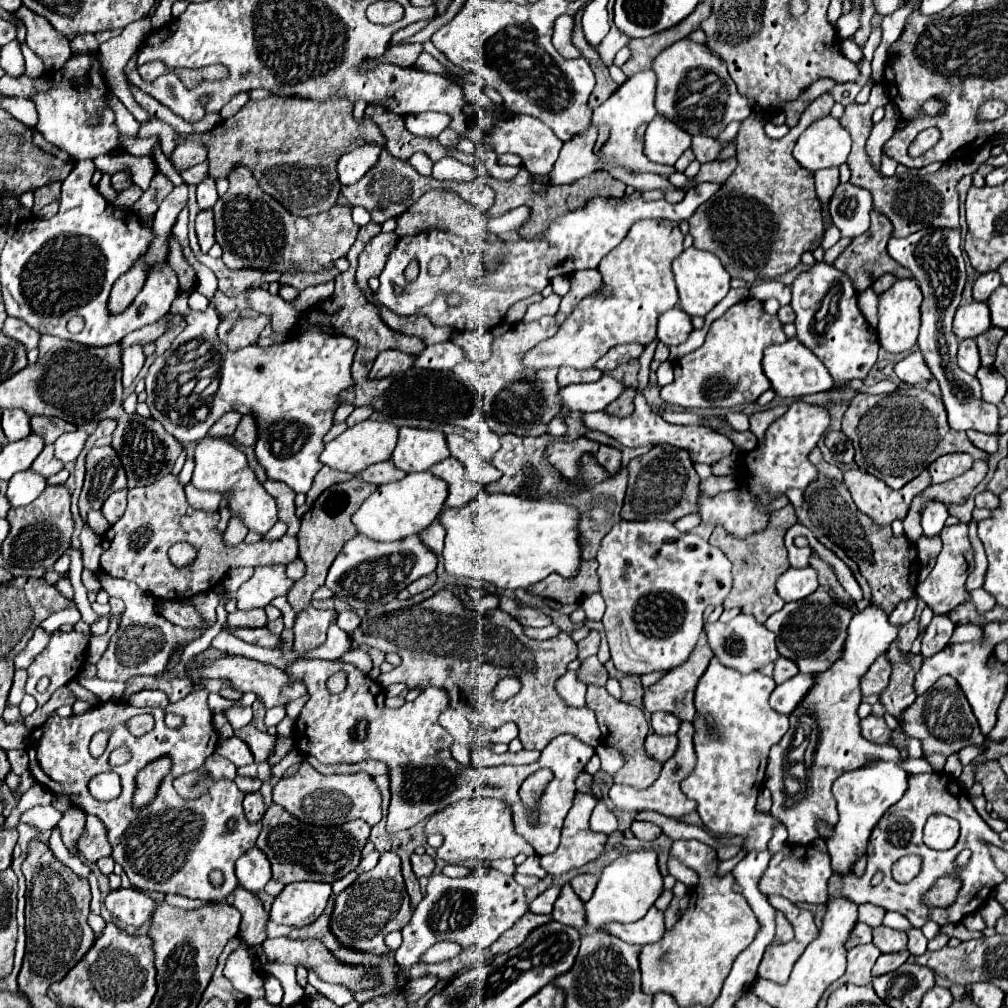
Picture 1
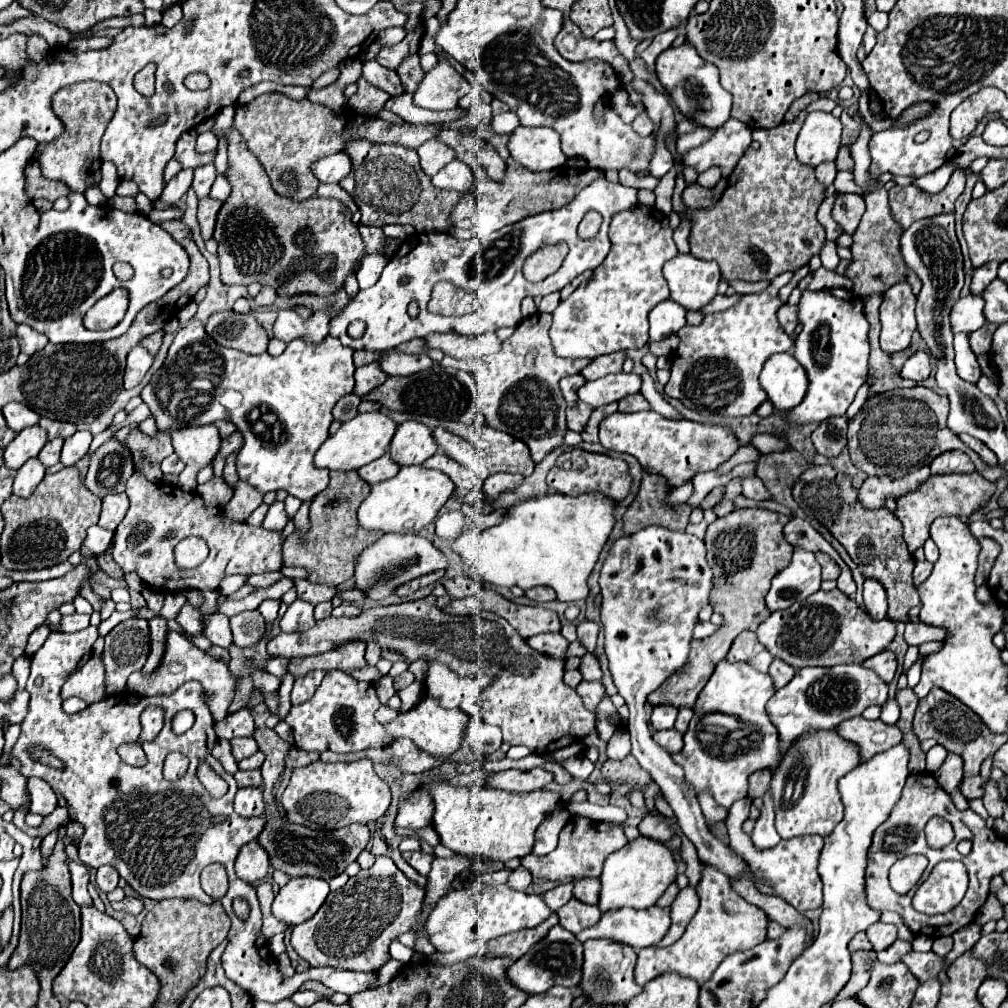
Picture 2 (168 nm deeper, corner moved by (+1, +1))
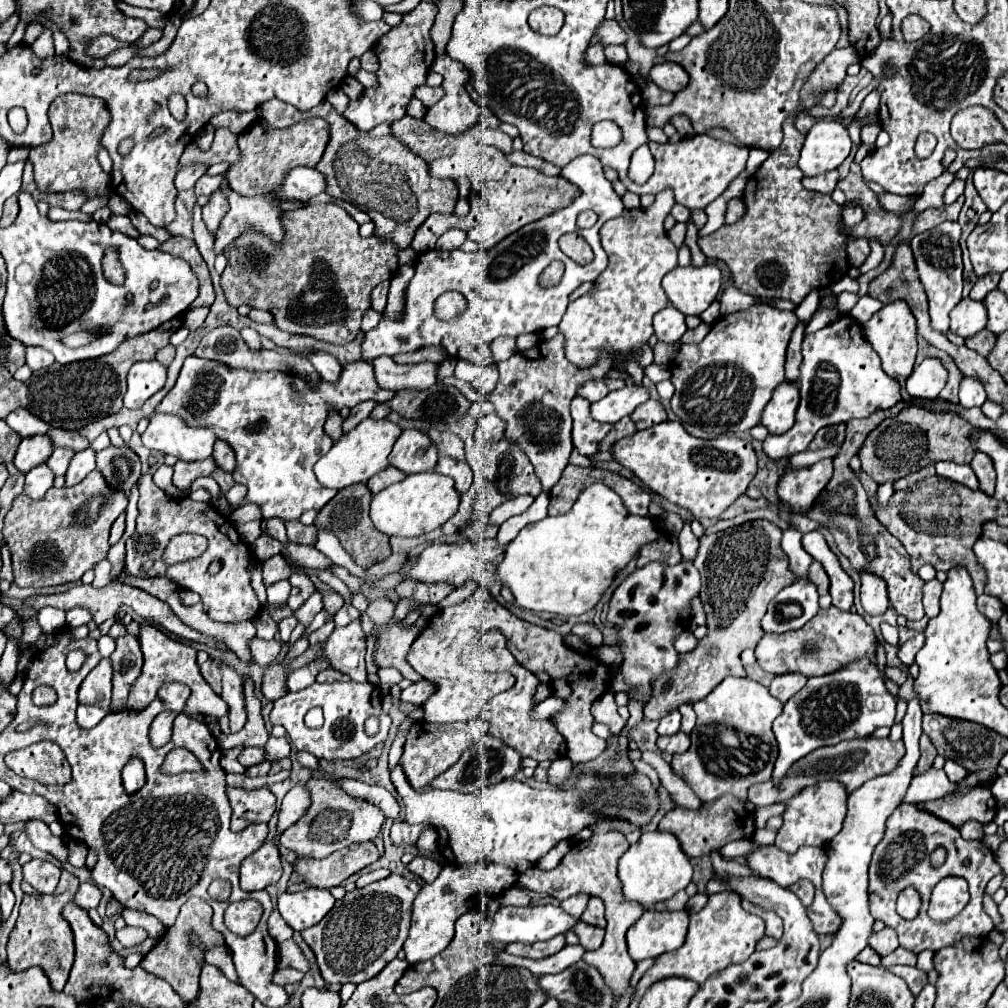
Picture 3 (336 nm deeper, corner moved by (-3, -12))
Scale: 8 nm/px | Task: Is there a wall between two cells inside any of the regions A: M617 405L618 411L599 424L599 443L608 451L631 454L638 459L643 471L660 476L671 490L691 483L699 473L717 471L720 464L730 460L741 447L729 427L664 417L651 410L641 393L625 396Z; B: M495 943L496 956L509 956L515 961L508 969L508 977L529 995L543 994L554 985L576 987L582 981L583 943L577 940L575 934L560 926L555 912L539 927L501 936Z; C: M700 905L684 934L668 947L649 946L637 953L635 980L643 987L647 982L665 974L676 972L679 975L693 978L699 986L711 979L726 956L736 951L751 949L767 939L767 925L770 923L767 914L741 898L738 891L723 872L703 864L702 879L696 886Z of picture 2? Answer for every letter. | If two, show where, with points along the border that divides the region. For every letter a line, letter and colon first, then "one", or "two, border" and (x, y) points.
A: two, border (650, 410), (634, 411), (618, 411)
B: two, border (559, 923), (556, 923), (525, 954), (514, 960)
C: one

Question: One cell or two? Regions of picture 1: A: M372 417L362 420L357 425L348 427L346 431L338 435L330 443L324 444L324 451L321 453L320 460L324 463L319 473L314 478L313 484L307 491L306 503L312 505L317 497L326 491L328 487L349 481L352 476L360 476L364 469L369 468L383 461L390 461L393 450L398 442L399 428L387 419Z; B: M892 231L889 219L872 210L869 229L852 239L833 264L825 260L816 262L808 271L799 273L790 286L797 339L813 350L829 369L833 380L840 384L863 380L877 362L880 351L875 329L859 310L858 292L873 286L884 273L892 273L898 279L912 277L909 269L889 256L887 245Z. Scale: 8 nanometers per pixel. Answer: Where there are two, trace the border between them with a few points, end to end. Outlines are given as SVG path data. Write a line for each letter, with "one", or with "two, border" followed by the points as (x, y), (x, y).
A: two, border (324, 465), (326, 464), (340, 471), (346, 471), (352, 475)
B: two, border (832, 264), (848, 274), (857, 292)

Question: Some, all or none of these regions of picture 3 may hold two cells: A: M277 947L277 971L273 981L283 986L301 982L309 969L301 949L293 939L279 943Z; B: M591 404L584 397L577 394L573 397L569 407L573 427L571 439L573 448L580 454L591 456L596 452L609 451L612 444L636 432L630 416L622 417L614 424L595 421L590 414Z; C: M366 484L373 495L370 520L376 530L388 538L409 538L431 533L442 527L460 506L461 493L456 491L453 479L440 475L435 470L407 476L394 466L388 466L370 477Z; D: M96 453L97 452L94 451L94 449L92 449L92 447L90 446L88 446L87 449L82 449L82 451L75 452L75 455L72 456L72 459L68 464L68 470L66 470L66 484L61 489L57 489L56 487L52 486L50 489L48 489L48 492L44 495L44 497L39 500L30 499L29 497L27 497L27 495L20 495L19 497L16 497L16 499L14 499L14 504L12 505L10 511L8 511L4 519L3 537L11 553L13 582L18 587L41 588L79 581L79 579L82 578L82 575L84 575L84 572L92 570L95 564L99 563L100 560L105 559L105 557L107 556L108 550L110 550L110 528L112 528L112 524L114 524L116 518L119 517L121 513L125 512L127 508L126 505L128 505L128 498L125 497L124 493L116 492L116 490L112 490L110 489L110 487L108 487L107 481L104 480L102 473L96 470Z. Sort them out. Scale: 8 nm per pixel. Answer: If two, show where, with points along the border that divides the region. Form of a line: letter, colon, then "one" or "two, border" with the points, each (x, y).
A: two, border (277, 968), (292, 967), (304, 973)
B: two, border (613, 424), (598, 444), (599, 450)
C: two, border (407, 476), (386, 486), (373, 496)
D: two, border (95, 470), (92, 470), (75, 484), (65, 486)

